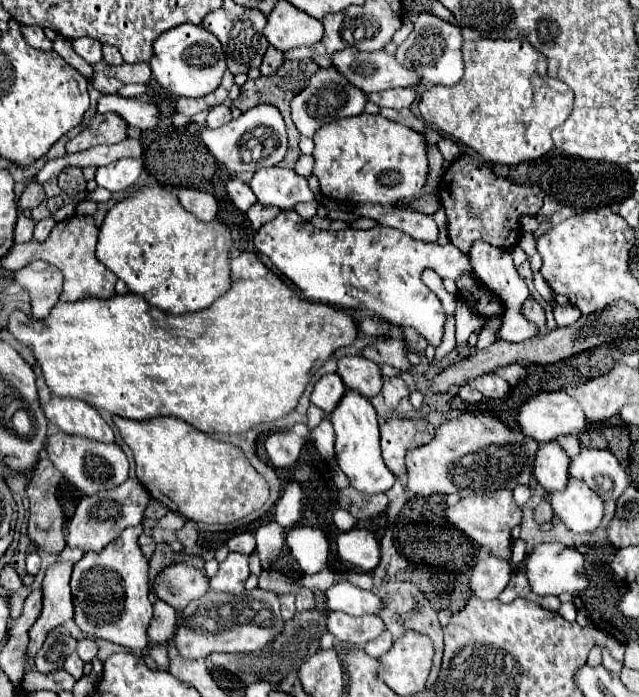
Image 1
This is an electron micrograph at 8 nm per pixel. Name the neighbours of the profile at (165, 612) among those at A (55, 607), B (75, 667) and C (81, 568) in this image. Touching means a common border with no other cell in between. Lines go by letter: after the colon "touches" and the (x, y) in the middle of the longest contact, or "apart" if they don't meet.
A: apart
B: apart
C: touches (149, 623)

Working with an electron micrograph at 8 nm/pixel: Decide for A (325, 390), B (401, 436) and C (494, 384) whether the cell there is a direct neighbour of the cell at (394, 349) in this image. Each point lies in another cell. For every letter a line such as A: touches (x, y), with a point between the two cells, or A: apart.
A: apart
B: apart
C: apart

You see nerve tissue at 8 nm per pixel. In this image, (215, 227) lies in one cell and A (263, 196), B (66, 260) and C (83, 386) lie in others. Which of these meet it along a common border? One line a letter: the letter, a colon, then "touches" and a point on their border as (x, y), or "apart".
A: apart
B: touches (100, 260)
C: touches (188, 312)

